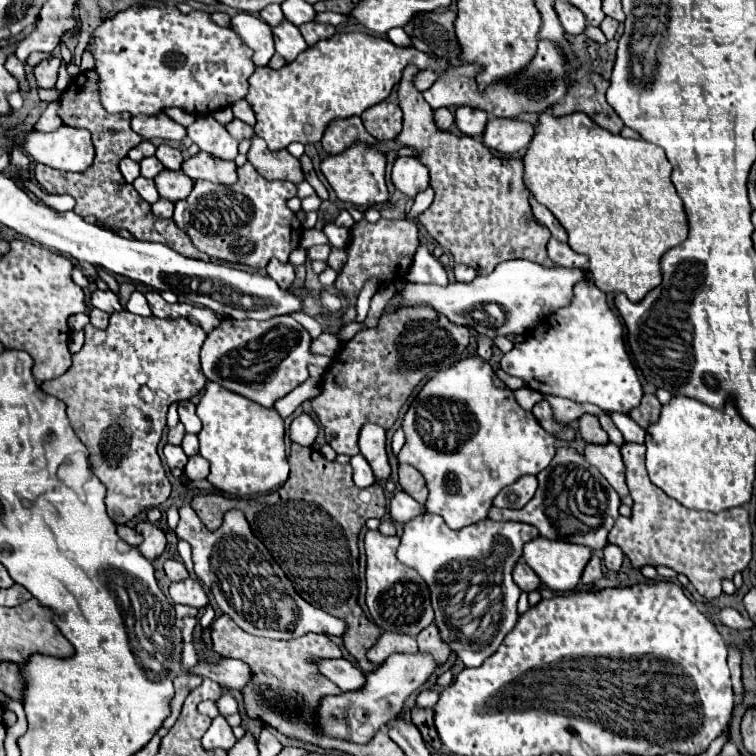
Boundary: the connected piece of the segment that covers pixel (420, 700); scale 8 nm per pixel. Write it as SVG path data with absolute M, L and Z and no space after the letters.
M423 690L419 696L417 696L417 706L423 706L423 708L433 708L439 700L439 694L435 690Z

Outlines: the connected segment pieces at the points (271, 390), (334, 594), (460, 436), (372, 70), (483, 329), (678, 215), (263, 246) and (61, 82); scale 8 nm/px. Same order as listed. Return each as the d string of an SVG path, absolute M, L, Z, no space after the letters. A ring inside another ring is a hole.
M289 315L276 316L268 321L223 318L221 324L207 334L207 340L201 348L201 368L207 382L217 382L219 386L237 392L261 406L273 406L279 398L283 398L309 378L307 364L329 362L323 356L313 356L309 346L311 346L309 332ZM278 325L290 327L293 334L285 348L287 354L261 354L261 336L270 331L269 328Z
M293 444L289 464L291 464L289 480L273 494L261 494L261 496L253 496L253 498L225 498L219 494L199 494L193 498L191 504L197 512L197 516L201 518L201 522L211 530L217 530L221 526L223 514L227 510L231 510L231 508L243 510L255 536L275 554L275 558L281 564L281 570L293 582L295 592L303 600L307 600L309 604L325 610L327 614L343 618L349 624L349 630L343 636L343 644L345 644L347 652L357 658L361 670L373 672L375 668L379 668L379 664L371 664L367 660L367 650L377 642L381 632L373 622L369 622L369 618L363 614L363 610L357 602L357 596L359 596L357 536L369 518L383 518L385 516L385 512L387 512L385 492L379 484L373 484L363 490L357 488L353 484L351 464L339 464L339 462L327 462L327 460L323 464L323 462L319 462L319 458L313 456L313 448L303 448L299 444Z
M479 356L463 358L453 366L437 372L411 402L403 418L403 430L407 442L397 458L399 462L415 466L423 474L429 488L429 498L425 502L427 512L439 514L453 530L487 518L491 502L501 488L517 482L525 474L537 474L539 470L547 468L557 450L555 438L541 428L533 412L527 412L517 404L513 390L493 384L493 368Z
M343 32L335 34L327 40L317 42L315 46L307 48L301 52L299 58L295 58L291 64L273 70L273 68L255 68L253 76L249 78L249 92L245 100L255 112L257 124L255 124L255 134L263 138L269 146L269 150L283 150L291 142L301 142L301 144L317 144L323 138L325 128L337 120L337 118L349 118L349 116L361 116L365 108L371 108L373 104L383 102L389 94L391 88L401 80L403 68L415 62L415 66L423 72L427 68L443 74L449 68L449 62L445 58L429 58L427 54L419 52L417 48L401 48L391 44L389 40L369 36L365 32Z
M509 260L499 264L489 276L475 276L473 282L463 284L463 282L453 282L447 286L435 286L435 284L407 284L403 290L395 292L393 298L389 300L387 306L393 306L395 310L399 308L409 308L409 306L429 306L435 312L447 316L451 324L459 326L471 326L479 334L495 338L497 334L503 336L517 336L527 330L535 328L535 322L543 320L543 316L549 316L563 308L565 304L571 302L573 298L573 286L583 278L583 270L579 268L545 268L541 264L529 262L529 260ZM481 304L499 304L501 310L505 312L505 322L499 328L487 328L485 324L479 324L473 320L471 312L481 306Z
M543 112L539 114L535 130L523 158L529 192L537 202L547 206L567 230L569 246L575 252L589 256L589 270L599 290L621 292L633 302L643 300L643 296L663 280L659 268L661 256L687 238L687 214L671 182L671 164L663 148L645 140L627 140L619 134L611 134L581 112L561 118Z
M251 162L238 167L238 176L233 186L207 180L195 182L193 192L187 198L191 220L185 232L191 236L193 244L211 258L251 268L265 268L271 258L287 262L303 234L301 222L287 206L287 200L297 194L297 186L285 180L265 180Z
M62 59L62 63L58 72L58 79L56 82L56 87L61 94L66 90L67 86L71 84L71 80L72 78L69 76L66 69L66 62Z

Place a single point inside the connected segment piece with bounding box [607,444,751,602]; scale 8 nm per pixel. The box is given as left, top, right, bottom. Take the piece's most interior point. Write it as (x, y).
(708, 548)

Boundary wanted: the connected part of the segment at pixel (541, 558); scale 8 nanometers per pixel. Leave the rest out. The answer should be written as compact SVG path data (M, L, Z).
M537 538L525 544L523 560L553 592L573 590L591 558L591 550L563 540Z

